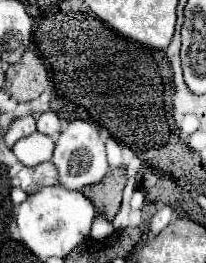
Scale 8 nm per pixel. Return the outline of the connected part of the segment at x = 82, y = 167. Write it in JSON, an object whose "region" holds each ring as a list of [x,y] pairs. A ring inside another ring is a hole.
{"region":[[[74,124],[60,132],[52,162],[58,168],[60,184],[68,190],[100,182],[108,172],[104,146],[74,146]]]}

